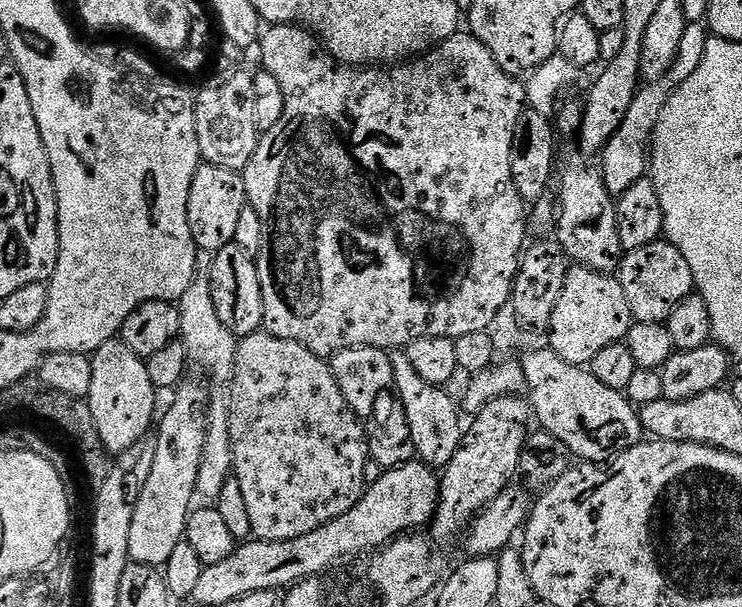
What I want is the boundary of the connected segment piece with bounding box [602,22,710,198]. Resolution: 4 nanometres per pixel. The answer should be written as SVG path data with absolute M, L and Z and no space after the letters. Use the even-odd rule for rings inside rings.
M707 23L689 24L686 34L682 34L682 43L679 46L679 54L672 68L659 80L653 81L649 86L641 87L636 93L636 98L630 108L630 114L624 119L619 131L610 140L607 147L602 150L604 156L604 168L602 175L610 194L614 197L622 197L639 180L645 179L650 172L650 153L654 148L656 139L656 127L664 113L664 107L676 89L688 81L702 64L702 58L706 55L706 42L710 35Z

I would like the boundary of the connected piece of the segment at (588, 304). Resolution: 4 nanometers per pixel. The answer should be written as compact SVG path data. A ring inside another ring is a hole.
M572 266L568 269L566 290L554 310L550 348L566 362L588 366L611 344L627 341L633 323L630 302L626 302L626 290L615 275Z

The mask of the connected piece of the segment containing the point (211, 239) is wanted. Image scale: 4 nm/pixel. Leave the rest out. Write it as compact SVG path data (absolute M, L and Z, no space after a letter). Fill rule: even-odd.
M204 164L196 171L196 180L192 183L192 193L188 199L188 217L190 230L201 253L215 254L233 243L238 234L238 218L248 204L248 195L244 189L244 177L241 173L231 172L213 164Z

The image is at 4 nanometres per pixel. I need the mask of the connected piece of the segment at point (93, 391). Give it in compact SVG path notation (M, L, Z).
M119 339L106 342L91 353L90 359L92 377L86 403L94 418L96 432L109 454L128 452L135 444L140 444L147 438L148 431L149 436L153 431L157 419L158 389L150 382L147 363L134 355Z

